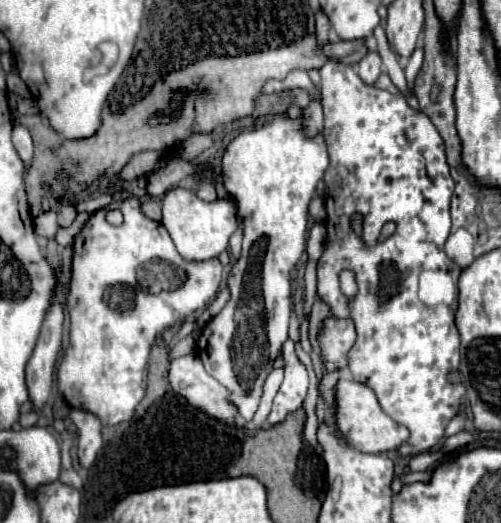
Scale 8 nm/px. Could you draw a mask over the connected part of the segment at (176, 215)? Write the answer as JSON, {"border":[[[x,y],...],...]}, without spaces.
{"border":[[[176,187],[162,199],[162,225],[186,261],[206,261],[228,249],[228,239],[238,229],[238,219],[232,201],[218,199],[216,203],[204,203],[192,191]]]}

